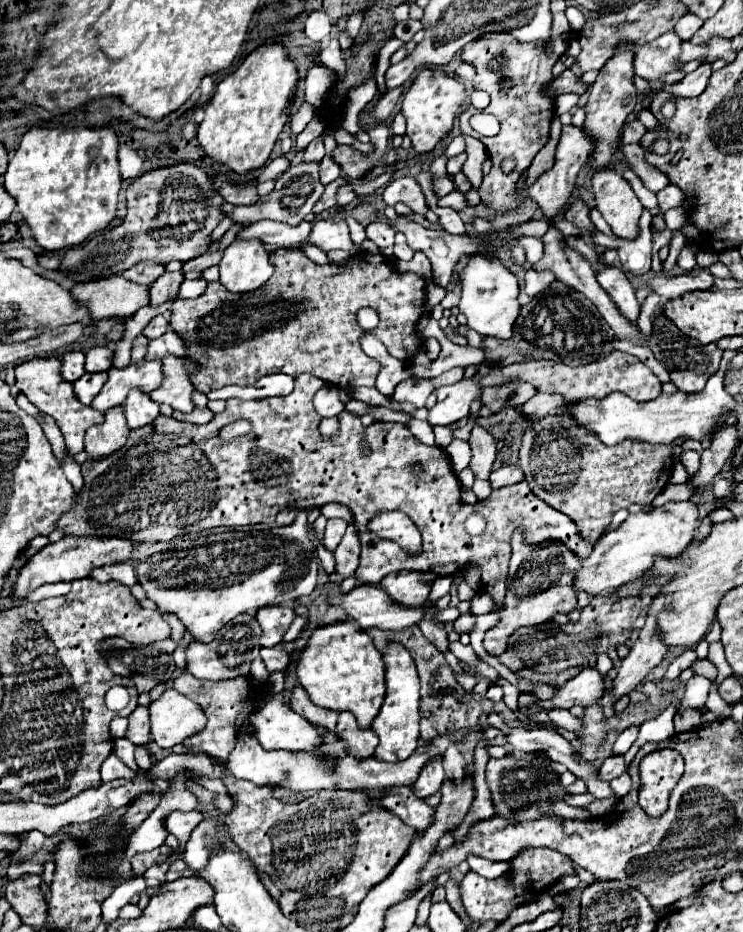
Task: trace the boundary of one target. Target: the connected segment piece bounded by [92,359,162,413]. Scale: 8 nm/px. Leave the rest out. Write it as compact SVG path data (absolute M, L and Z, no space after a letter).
M136 361L128 367L110 367L108 371L108 383L102 387L98 397L92 401L92 407L100 413L106 413L110 407L122 405L126 401L126 395L132 387L140 387L142 391L150 393L154 387L162 383L162 361Z

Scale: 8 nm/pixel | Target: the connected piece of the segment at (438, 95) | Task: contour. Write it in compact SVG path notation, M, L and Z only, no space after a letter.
M422 69L412 81L410 89L404 91L402 97L402 115L406 117L406 135L412 139L412 147L416 153L428 153L440 141L444 133L452 129L456 113L462 109L466 101L466 89L460 77L450 77L440 69Z

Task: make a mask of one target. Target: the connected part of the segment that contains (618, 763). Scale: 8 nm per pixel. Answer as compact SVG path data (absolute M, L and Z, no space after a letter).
M610 755L604 759L602 767L600 767L600 779L610 781L614 777L620 777L626 771L626 763L622 755Z

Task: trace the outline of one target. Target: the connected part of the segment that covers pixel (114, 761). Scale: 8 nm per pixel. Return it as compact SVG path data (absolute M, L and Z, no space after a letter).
M110 753L110 757L106 757L104 763L102 763L102 781L112 781L112 779L120 779L120 777L132 779L134 775L136 775L136 773L134 773L130 767L126 767L126 765L116 757L116 753Z

